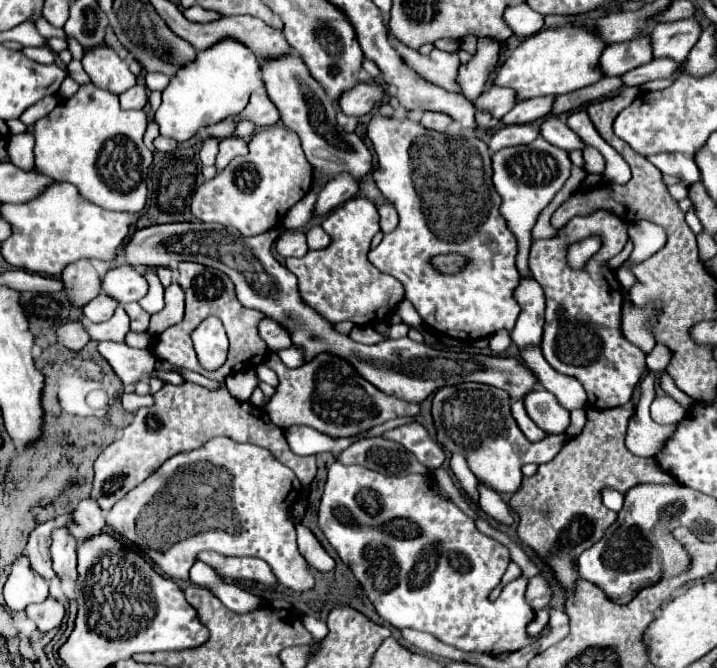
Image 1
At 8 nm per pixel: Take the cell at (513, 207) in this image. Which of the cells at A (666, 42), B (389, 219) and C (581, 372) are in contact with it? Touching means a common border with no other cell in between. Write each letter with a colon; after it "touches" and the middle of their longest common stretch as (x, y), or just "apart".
A: apart
B: apart
C: touches (528, 260)

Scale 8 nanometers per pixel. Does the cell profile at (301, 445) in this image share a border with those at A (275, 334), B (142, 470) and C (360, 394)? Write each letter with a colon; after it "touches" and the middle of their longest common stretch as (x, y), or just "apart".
A: apart
B: touches (292, 450)
C: touches (321, 432)

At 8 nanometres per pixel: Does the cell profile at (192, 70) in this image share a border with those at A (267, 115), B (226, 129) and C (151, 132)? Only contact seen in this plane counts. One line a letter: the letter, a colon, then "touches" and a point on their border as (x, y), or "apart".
A: touches (247, 103)
B: touches (216, 122)
C: touches (158, 126)

